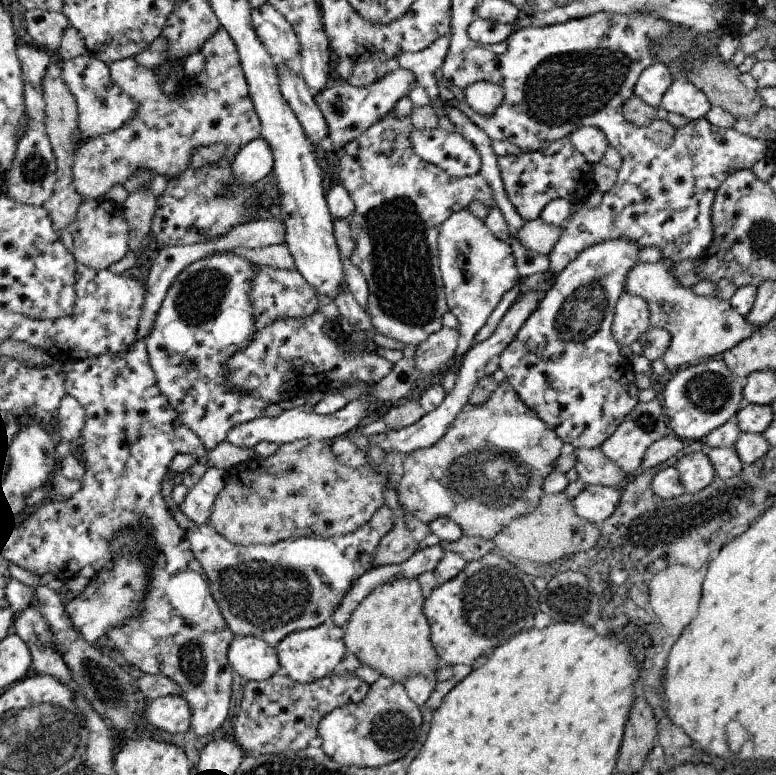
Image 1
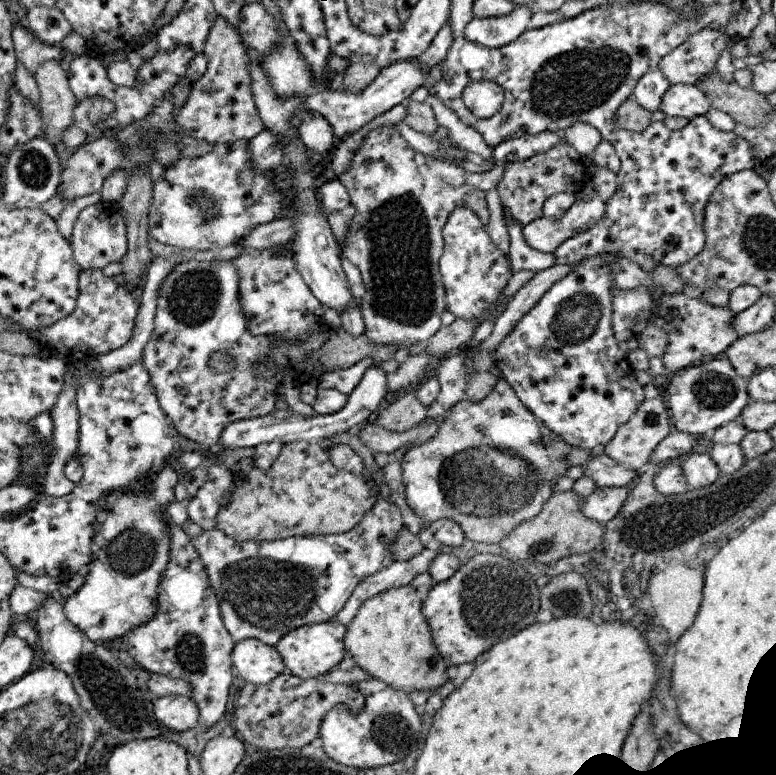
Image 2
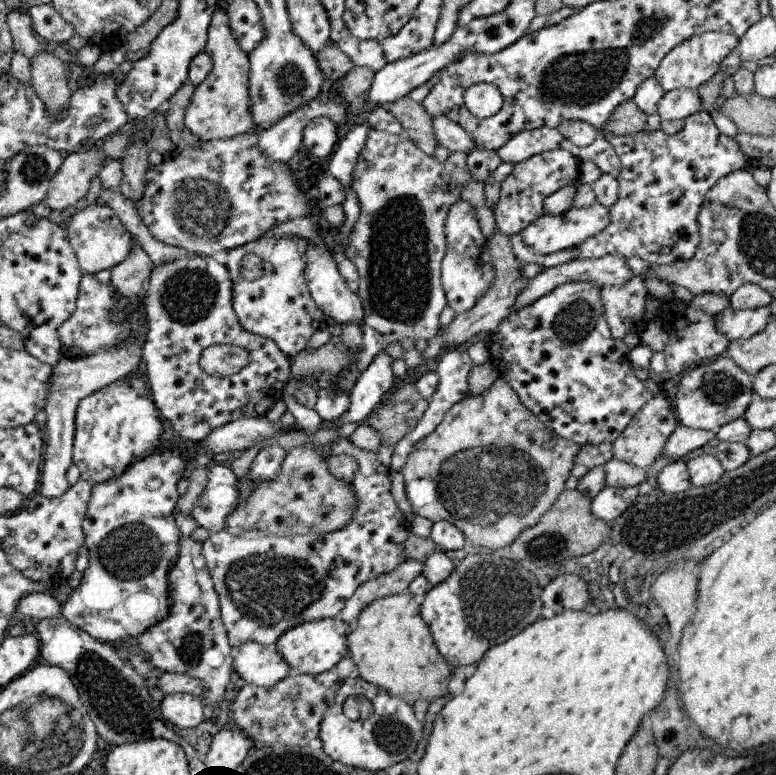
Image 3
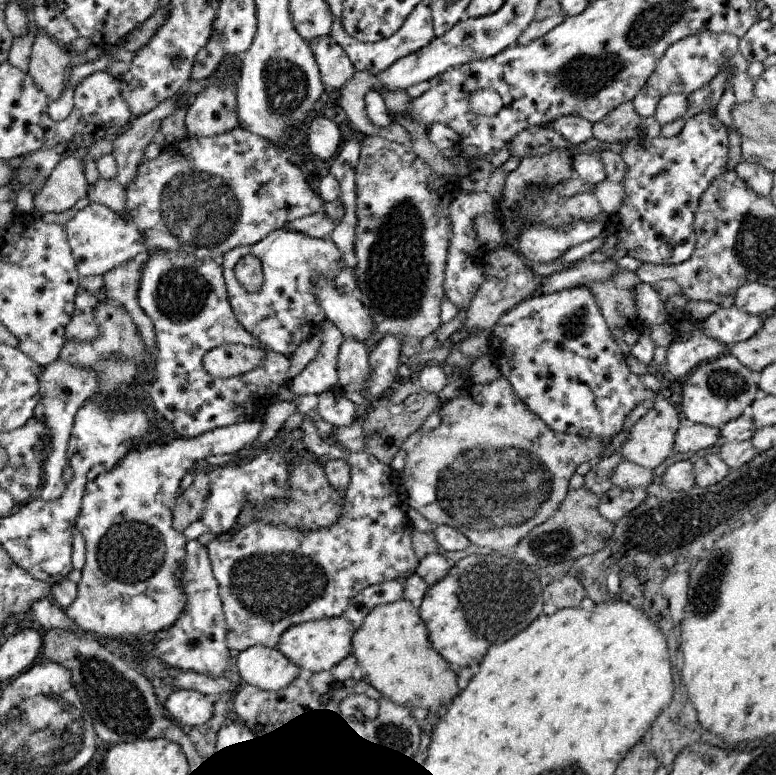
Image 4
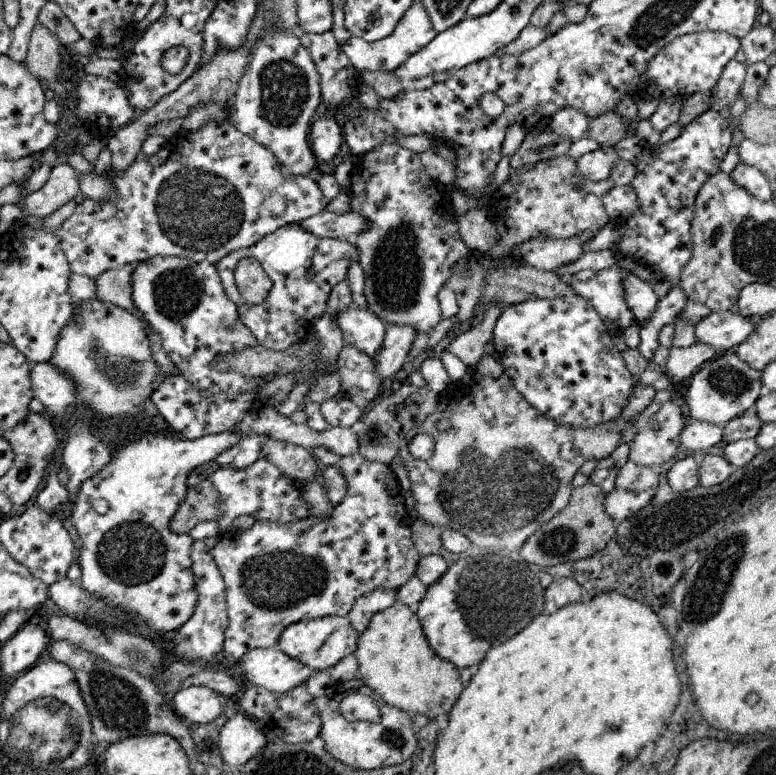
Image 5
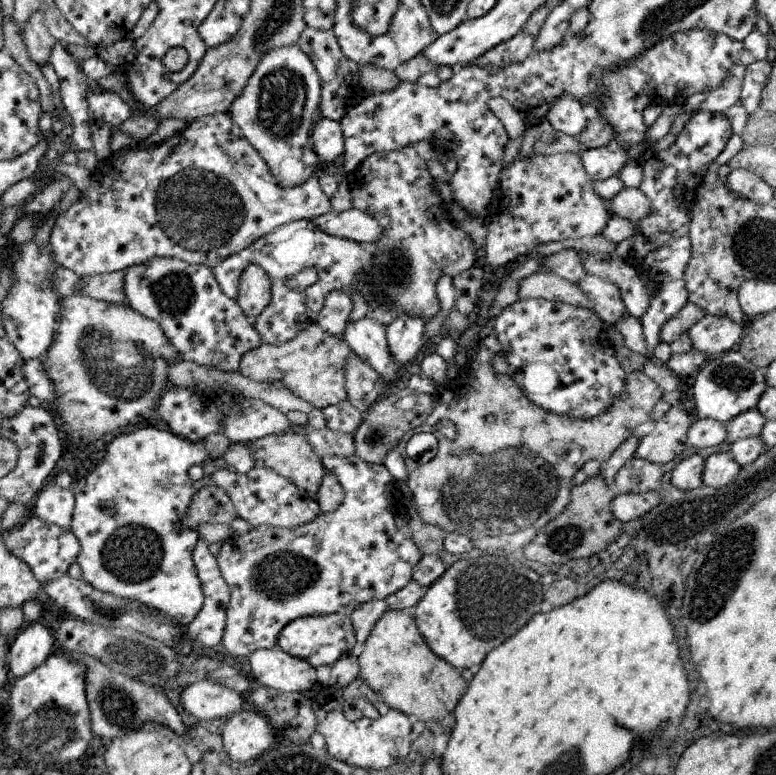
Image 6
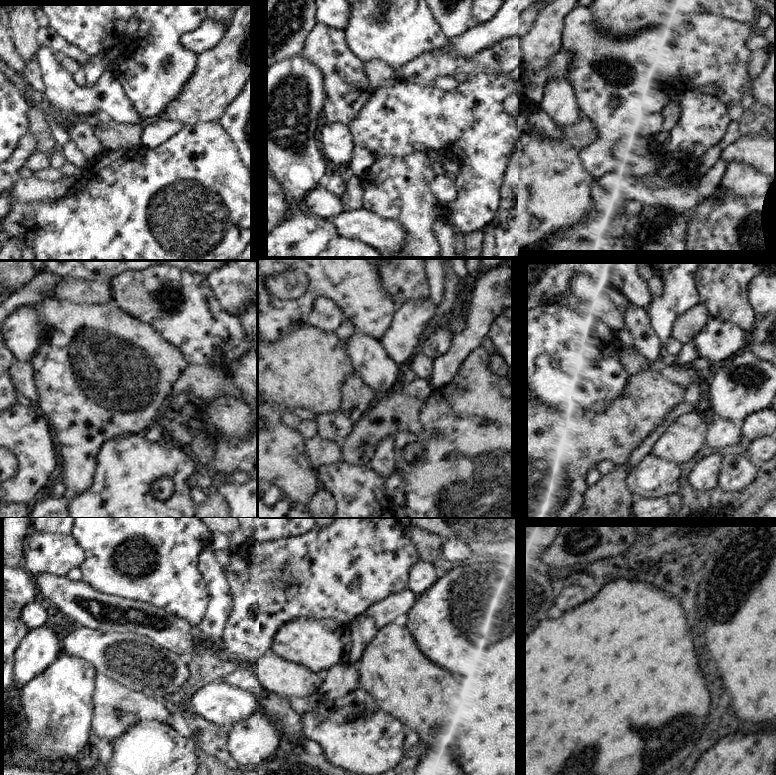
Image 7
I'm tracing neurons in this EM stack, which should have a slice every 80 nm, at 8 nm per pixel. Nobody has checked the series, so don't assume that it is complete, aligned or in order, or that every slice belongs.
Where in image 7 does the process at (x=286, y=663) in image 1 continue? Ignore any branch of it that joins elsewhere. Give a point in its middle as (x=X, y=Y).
(x=320, y=644)

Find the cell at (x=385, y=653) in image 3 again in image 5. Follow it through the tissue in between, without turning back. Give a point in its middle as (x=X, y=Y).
(x=397, y=663)

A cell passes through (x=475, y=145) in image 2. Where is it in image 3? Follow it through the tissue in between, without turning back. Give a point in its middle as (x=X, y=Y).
(x=448, y=134)

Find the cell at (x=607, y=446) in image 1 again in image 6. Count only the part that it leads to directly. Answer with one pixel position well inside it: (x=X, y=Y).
(x=662, y=445)

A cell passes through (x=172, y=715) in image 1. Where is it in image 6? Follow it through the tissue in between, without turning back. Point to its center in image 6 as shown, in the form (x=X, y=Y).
(x=208, y=700)

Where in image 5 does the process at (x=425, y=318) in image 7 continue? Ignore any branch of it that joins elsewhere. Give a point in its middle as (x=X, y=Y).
(x=398, y=343)

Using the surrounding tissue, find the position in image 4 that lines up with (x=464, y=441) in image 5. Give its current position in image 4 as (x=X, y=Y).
(x=464, y=441)

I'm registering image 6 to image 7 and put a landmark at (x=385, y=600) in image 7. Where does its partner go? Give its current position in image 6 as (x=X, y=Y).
(x=390, y=594)

